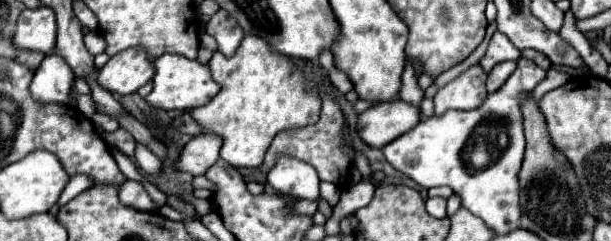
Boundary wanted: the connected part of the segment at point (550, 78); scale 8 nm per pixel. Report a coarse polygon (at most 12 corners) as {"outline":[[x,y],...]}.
{"outline":[[549,69],[547,77],[533,89],[539,103],[547,91],[565,85],[571,75]]}

